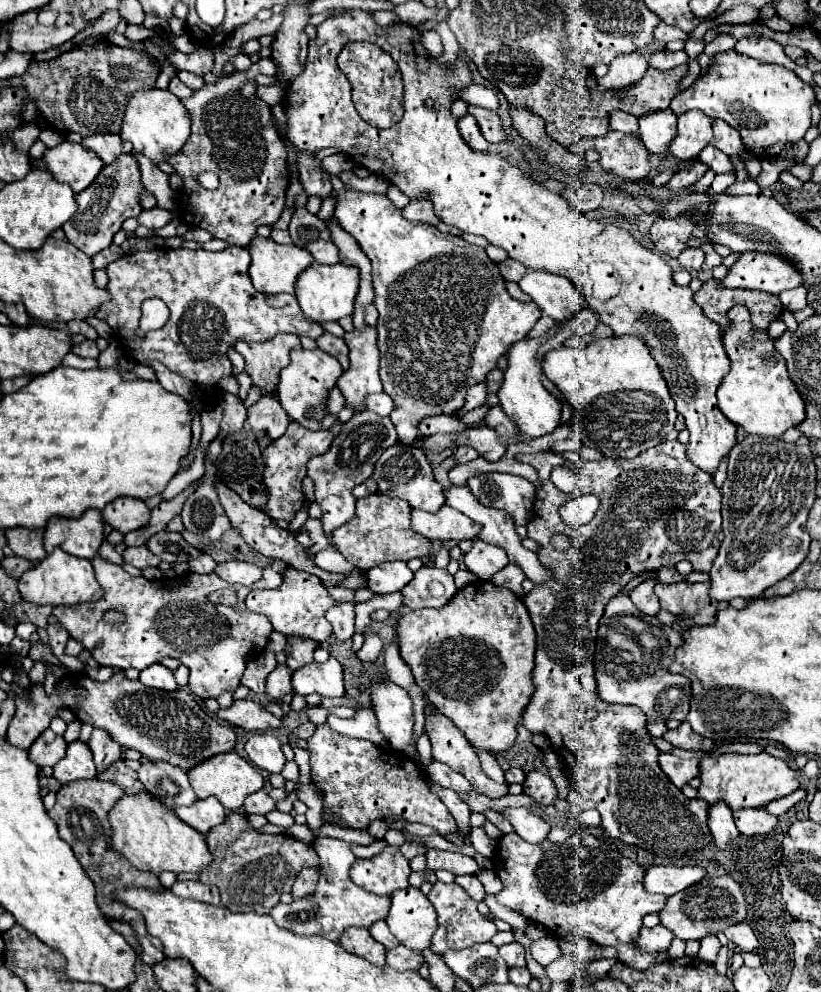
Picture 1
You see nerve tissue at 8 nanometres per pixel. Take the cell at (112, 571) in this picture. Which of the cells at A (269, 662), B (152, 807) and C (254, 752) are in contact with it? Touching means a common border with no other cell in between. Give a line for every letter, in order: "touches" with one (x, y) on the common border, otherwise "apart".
A: touches (249, 662)
B: apart
C: apart

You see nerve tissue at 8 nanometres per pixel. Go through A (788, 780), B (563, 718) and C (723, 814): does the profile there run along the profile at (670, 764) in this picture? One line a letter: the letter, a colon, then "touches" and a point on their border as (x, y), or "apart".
A: touches (699, 768)
B: touches (665, 773)
C: apart

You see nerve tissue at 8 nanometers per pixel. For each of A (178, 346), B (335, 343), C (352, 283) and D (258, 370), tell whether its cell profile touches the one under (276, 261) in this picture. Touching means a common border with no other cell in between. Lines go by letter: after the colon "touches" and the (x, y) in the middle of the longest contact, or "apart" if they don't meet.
A: touches (254, 286)
B: apart
C: touches (299, 275)
D: apart

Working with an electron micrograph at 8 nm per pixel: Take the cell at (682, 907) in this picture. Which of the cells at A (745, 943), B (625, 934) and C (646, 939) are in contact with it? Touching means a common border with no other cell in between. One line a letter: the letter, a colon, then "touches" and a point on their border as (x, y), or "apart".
A: touches (734, 924)
B: touches (664, 904)
C: touches (668, 928)

